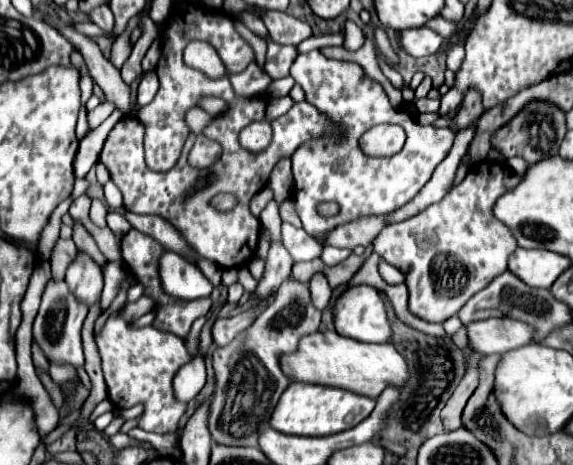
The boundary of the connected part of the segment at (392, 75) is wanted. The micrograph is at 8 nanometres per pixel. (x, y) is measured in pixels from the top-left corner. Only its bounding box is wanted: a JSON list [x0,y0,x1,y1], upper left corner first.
[377,55,405,89]

